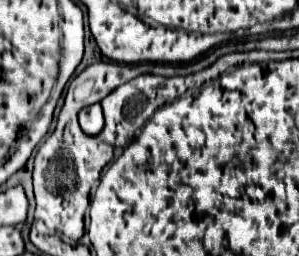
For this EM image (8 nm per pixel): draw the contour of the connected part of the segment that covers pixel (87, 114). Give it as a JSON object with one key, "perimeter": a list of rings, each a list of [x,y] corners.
{"perimeter":[[[92,104],[92,106],[86,106],[80,114],[78,114],[78,120],[80,120],[80,126],[86,134],[94,136],[102,130],[104,126],[104,114],[102,114],[102,106],[100,104]]]}

